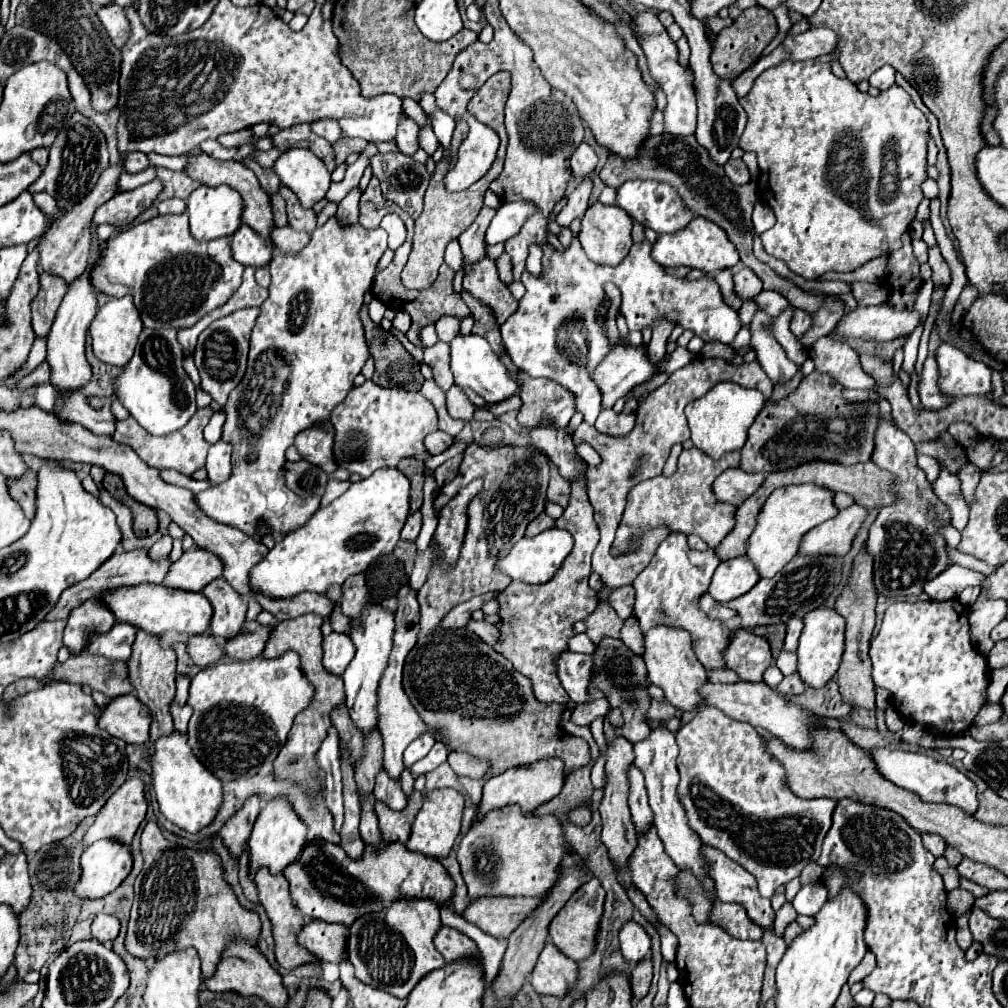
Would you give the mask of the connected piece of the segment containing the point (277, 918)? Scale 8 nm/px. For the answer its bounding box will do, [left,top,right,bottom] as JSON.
[256,868,320,970]

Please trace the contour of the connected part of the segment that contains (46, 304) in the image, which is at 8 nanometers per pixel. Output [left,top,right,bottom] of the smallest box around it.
[32,272,67,338]

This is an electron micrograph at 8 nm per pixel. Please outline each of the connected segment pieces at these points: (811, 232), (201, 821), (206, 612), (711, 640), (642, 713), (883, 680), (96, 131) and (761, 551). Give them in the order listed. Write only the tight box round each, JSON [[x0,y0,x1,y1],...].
[[738,60,928,280],[144,732,224,834],[98,584,212,636],[634,534,732,670],[592,638,650,744],[870,600,990,734],[28,114,108,208],[746,484,838,578]]

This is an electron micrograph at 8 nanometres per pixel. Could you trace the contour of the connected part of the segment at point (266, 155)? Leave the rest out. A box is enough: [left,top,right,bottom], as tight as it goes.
[252,148,285,166]

